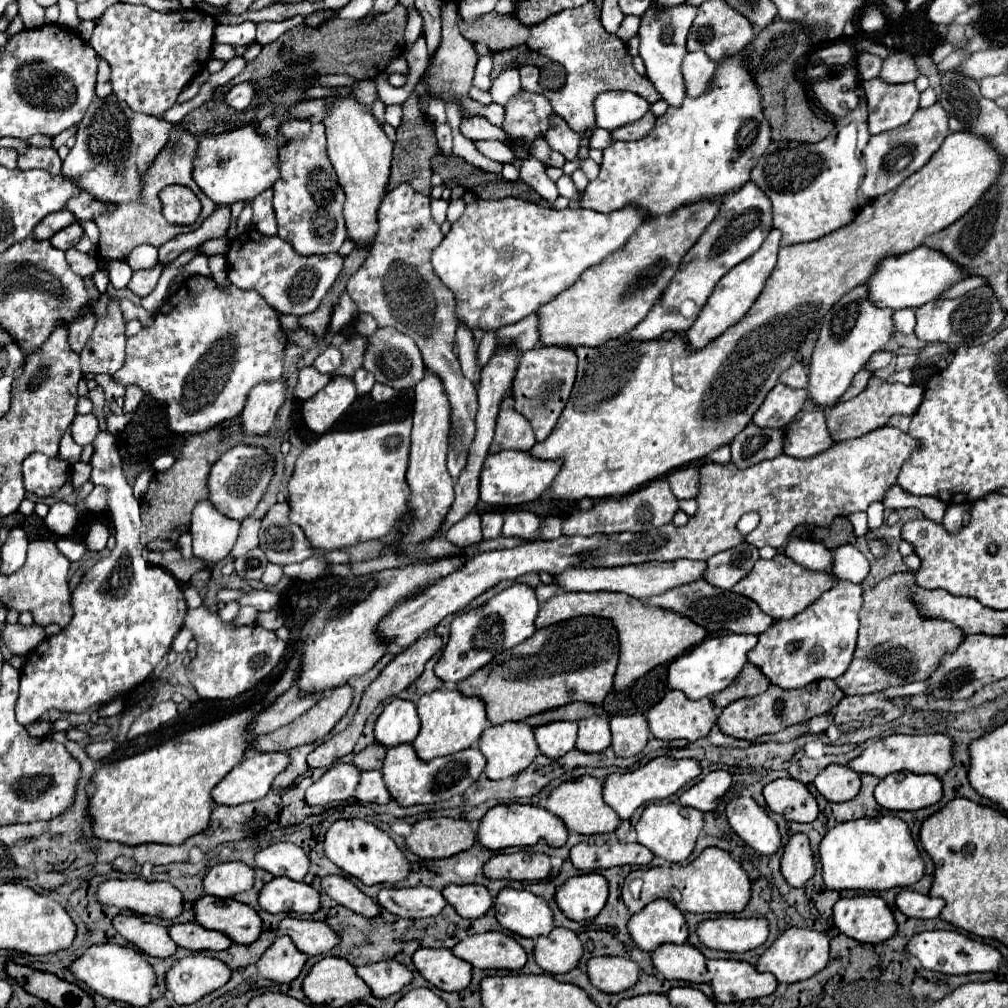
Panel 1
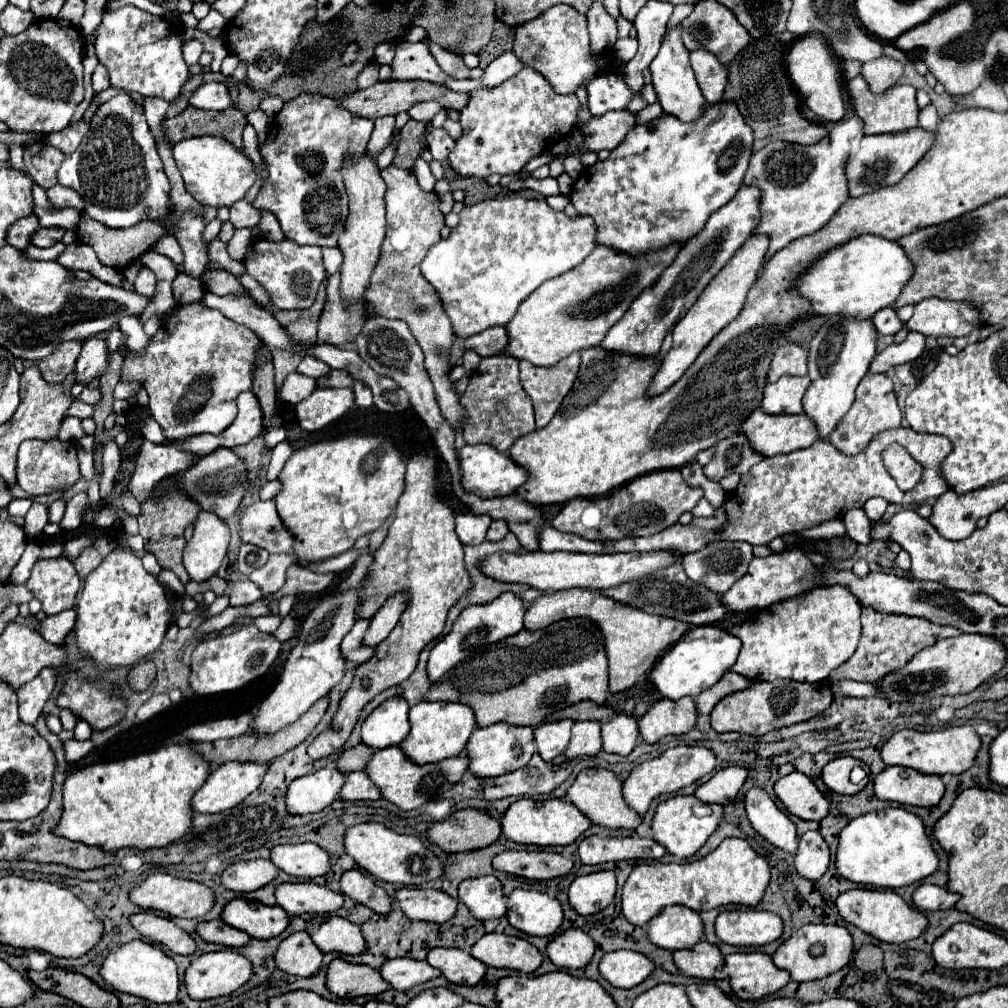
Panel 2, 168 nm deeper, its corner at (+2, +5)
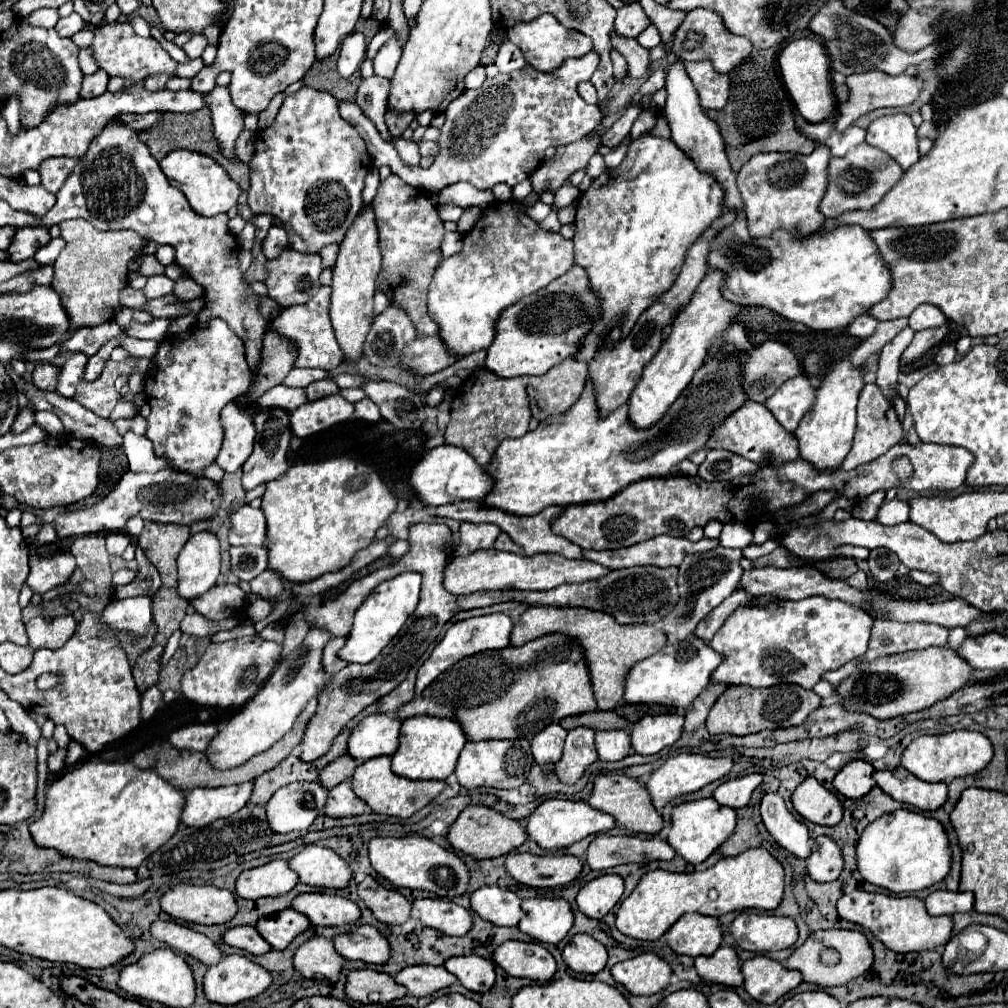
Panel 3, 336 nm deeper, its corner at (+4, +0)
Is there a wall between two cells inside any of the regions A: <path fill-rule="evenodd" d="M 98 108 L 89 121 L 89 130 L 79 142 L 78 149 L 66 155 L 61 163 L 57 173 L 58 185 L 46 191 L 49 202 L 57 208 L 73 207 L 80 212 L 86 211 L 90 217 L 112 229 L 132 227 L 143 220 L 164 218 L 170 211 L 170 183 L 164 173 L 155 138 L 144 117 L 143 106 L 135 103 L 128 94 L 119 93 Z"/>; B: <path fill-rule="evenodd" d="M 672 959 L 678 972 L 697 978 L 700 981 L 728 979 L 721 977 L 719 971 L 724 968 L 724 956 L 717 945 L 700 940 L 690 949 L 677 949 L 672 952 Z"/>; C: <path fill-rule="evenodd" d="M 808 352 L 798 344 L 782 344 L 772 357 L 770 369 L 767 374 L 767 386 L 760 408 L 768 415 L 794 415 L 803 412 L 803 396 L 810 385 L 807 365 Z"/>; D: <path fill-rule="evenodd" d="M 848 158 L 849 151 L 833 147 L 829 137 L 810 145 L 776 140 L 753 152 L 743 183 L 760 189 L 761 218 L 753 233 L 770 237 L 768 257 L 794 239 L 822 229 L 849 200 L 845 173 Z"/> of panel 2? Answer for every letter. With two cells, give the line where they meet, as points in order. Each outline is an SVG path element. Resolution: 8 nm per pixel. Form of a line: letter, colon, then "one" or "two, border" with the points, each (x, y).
A: two, border (58, 184), (72, 188), (82, 199), (84, 210)
B: one
C: two, border (807, 376), (783, 375), (774, 381), (768, 382)
D: one

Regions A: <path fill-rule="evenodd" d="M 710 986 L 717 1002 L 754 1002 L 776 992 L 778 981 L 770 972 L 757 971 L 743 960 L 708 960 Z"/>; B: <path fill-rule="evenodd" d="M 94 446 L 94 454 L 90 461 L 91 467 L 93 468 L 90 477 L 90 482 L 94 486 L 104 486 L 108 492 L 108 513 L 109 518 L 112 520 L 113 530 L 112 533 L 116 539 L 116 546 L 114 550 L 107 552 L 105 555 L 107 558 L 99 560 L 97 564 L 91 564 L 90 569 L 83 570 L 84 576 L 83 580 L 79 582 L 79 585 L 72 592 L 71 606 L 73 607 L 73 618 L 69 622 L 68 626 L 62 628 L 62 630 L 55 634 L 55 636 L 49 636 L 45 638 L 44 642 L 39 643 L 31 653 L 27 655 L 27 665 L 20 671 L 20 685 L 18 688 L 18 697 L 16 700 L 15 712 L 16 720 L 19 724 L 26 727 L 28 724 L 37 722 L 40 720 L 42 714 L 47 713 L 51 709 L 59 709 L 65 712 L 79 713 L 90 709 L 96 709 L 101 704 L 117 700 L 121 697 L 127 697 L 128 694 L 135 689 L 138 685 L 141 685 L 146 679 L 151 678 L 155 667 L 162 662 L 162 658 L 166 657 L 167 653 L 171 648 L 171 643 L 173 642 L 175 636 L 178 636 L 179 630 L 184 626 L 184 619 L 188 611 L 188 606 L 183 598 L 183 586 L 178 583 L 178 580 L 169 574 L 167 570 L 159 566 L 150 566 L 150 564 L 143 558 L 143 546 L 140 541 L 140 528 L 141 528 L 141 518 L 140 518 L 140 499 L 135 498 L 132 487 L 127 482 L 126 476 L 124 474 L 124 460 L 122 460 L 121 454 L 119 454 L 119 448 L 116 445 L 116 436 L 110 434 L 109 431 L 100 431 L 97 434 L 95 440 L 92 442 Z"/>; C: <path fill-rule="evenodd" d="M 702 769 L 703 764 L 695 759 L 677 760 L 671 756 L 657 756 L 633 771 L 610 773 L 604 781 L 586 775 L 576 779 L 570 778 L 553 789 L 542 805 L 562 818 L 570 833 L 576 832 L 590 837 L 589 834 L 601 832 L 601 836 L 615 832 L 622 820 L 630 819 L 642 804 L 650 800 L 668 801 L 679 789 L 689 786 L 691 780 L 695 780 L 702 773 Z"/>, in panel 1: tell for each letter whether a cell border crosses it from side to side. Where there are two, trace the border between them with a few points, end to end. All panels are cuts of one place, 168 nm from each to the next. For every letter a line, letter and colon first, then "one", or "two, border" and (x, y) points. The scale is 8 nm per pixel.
A: one
B: one
C: two, border (604, 781), (604, 801), (622, 819)

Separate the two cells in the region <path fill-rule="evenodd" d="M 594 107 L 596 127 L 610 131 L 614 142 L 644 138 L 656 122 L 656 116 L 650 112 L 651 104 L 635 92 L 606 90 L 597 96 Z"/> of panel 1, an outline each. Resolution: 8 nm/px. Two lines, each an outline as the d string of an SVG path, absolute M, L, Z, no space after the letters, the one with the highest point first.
M606 90L597 96L594 107L596 127L612 131L643 118L651 104L635 92Z
M647 112L643 118L636 120L610 131L611 138L614 142L618 141L635 141L644 138L652 128L654 128L656 116L651 112Z

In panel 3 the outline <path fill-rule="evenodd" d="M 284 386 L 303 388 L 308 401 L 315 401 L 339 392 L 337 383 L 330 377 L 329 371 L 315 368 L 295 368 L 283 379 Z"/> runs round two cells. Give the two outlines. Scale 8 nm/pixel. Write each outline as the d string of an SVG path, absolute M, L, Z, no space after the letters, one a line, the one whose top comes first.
M295 368L283 379L283 385L289 388L306 388L317 380L330 379L329 371L315 368Z
M330 378L312 382L309 386L304 388L304 392L305 396L307 396L307 400L313 402L317 399L325 398L325 396L337 394L339 389L334 379Z

